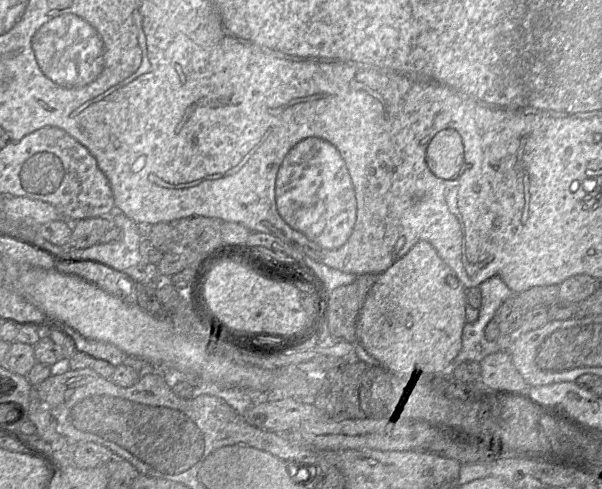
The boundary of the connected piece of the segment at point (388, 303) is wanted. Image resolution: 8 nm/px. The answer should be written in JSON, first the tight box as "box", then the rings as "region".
{"box":[358,240,466,378],"region":[[[425,240],[417,242],[401,259],[385,272],[370,289],[360,311],[358,342],[379,365],[401,378],[414,378],[420,373],[453,372],[454,359],[462,348],[466,321],[466,289],[456,273]]]}

